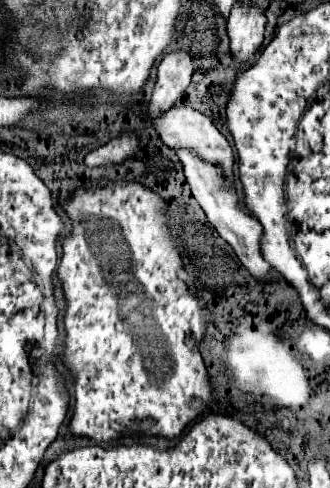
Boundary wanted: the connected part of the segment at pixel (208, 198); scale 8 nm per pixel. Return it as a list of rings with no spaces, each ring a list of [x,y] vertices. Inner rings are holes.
[[[175,150],[175,154],[179,156],[181,164],[183,164],[183,174],[187,178],[187,184],[191,186],[191,194],[193,198],[199,202],[199,206],[203,208],[203,212],[207,214],[209,222],[215,226],[215,230],[219,232],[221,238],[225,238],[237,258],[241,260],[241,264],[257,278],[265,278],[271,270],[271,266],[261,258],[261,224],[249,216],[237,202],[237,194],[235,188],[231,188],[231,184],[225,182],[225,174],[221,170],[221,166],[205,162],[203,158],[197,158],[197,154],[193,154],[193,150]]]

